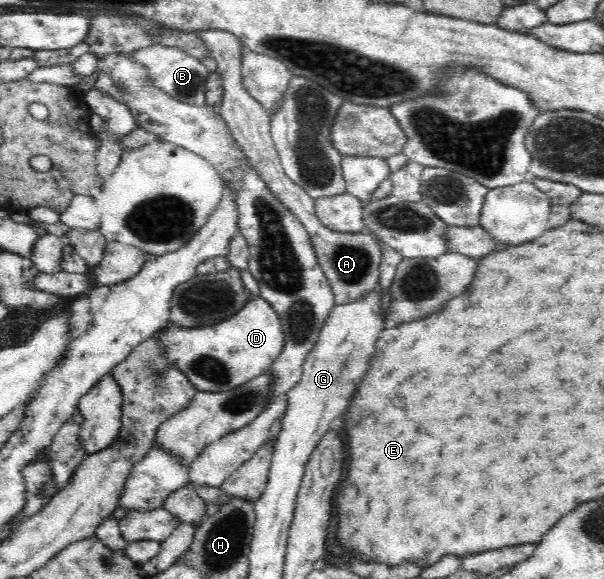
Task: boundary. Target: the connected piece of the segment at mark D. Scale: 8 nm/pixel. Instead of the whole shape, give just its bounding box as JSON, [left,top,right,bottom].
[157,296,285,392]

